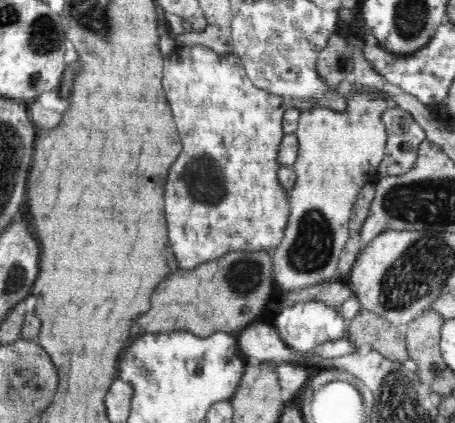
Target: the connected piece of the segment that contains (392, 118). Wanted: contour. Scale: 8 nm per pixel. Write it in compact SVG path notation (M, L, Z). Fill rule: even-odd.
M394 106L382 112L382 123L386 127L387 142L375 178L408 172L417 161L420 143L427 138L425 130L410 113Z

